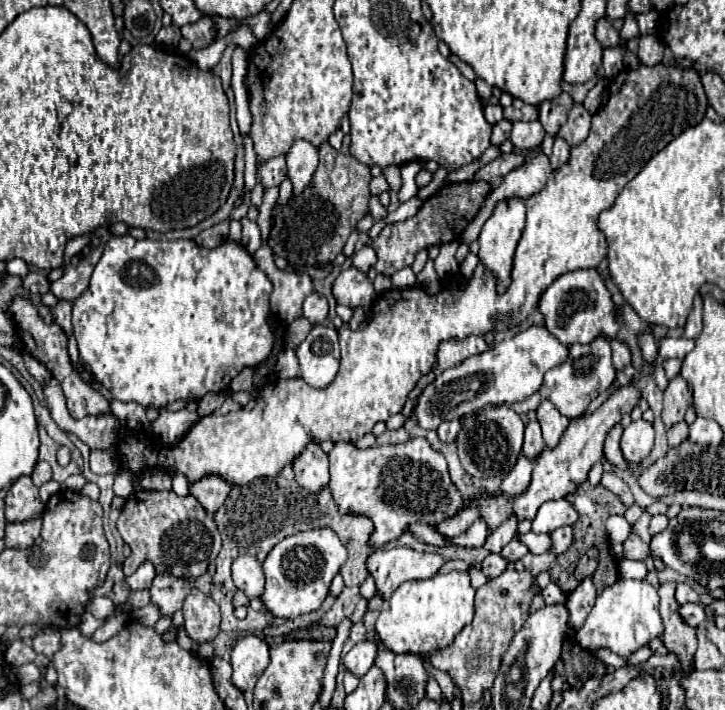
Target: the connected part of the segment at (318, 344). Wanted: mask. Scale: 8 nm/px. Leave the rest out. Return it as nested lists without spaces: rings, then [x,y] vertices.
[[[315,325],[307,339],[297,347],[301,379],[315,389],[327,387],[339,371],[337,329]]]

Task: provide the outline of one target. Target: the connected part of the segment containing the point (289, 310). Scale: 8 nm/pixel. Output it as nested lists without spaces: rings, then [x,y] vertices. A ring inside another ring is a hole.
[[[263,245],[253,255],[261,271],[265,271],[273,283],[271,311],[287,323],[301,317],[301,305],[307,295],[313,293],[313,279],[307,273],[287,273],[275,265],[271,249]]]

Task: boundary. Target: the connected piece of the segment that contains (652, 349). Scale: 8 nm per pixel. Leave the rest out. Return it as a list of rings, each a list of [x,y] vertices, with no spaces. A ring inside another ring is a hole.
[[[639,333],[639,349],[643,353],[643,359],[653,367],[657,361],[657,341],[653,333]]]

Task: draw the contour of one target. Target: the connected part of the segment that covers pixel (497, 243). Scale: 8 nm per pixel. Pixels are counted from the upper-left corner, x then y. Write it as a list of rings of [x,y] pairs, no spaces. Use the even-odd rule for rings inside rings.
[[[509,199],[509,201],[501,201],[497,203],[493,215],[485,221],[481,235],[479,235],[479,261],[485,265],[485,269],[489,269],[495,277],[497,283],[497,293],[503,295],[507,291],[507,285],[511,283],[511,269],[513,269],[513,255],[515,255],[515,247],[521,239],[525,227],[525,203],[521,199]]]

